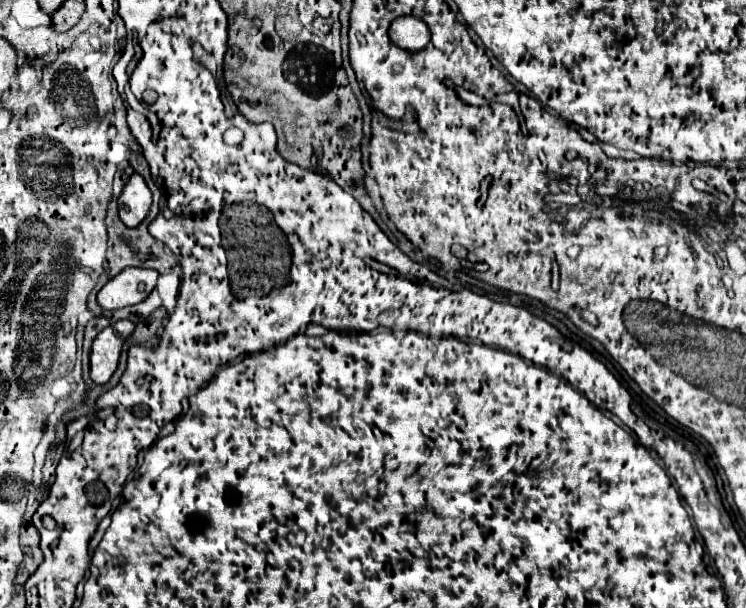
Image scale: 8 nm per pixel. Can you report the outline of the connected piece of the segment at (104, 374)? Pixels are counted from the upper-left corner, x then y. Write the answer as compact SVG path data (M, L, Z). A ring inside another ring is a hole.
M118 320L96 336L90 354L90 376L94 384L106 384L112 378L120 360L124 340L132 336L134 330L136 330L134 322Z

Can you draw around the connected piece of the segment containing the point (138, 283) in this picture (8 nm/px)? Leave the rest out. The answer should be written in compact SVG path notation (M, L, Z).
M126 268L98 292L98 304L104 310L118 310L140 304L150 296L156 286L156 280L156 270Z

